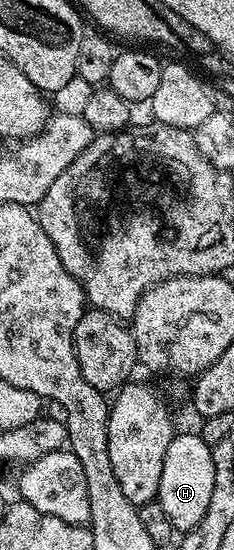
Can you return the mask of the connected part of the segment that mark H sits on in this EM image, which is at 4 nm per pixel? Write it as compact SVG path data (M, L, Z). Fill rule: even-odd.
M198 434L186 436L182 440L183 446L190 452L178 453L182 448L181 440L182 437L176 438L168 446L156 502L164 506L164 514L168 514L171 526L179 533L185 534L193 530L200 518L204 518L204 510L208 510L214 485L214 453L211 445L205 444Z

